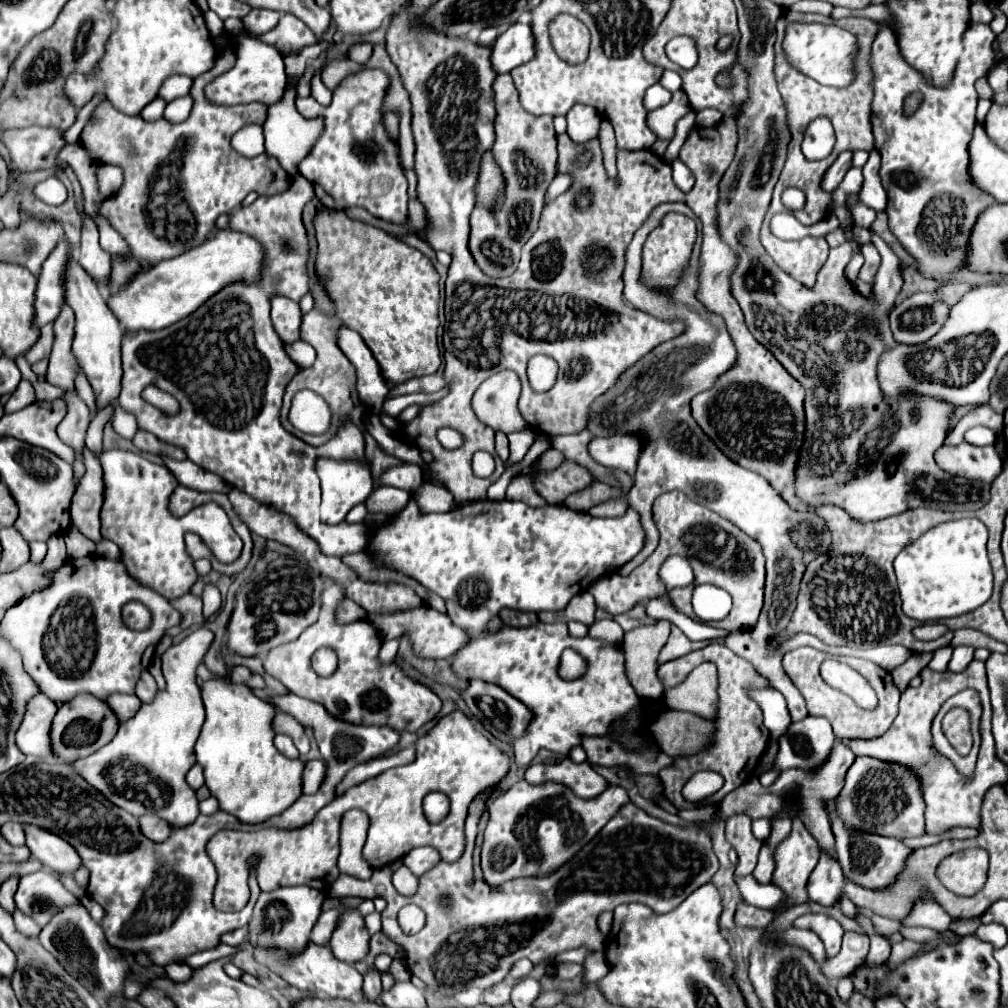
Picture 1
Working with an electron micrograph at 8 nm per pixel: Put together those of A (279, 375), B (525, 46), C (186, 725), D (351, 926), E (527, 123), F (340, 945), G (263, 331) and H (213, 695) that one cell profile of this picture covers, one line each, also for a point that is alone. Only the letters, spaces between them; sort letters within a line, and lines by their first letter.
A G
B
C
D F
E
H

